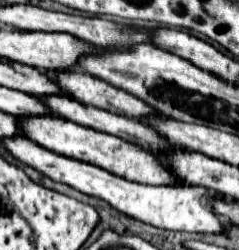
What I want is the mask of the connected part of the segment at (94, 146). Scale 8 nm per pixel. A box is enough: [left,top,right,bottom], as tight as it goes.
[18,115,176,185]

